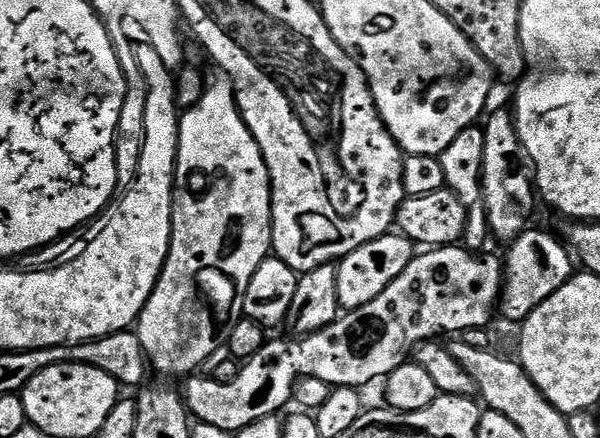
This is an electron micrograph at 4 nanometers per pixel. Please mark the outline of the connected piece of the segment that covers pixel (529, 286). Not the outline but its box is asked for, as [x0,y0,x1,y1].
[500,226,576,322]

